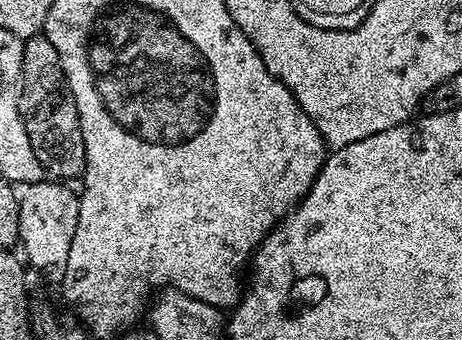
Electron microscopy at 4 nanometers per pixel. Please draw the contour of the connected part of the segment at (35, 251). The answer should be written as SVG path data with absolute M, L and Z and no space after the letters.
M45 178L37 184L27 185L19 193L20 242L27 263L37 268L48 280L63 281L66 274L66 258L70 255L70 242L74 242L74 230L78 226L79 195L71 192L64 182Z

